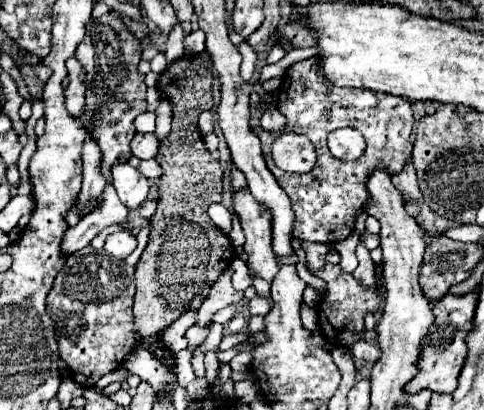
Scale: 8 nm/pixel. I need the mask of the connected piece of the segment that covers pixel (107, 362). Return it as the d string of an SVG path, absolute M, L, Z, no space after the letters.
M91 246L71 254L65 260L65 266L59 270L55 284L47 296L47 312L55 324L55 336L59 344L61 360L71 368L73 380L81 386L95 386L95 382L121 368L127 354L131 354L137 346L133 338L133 296L135 296L135 268L125 260L111 258L105 250L95 250Z

